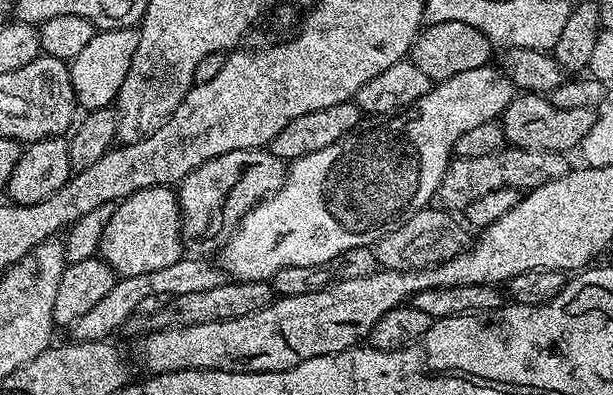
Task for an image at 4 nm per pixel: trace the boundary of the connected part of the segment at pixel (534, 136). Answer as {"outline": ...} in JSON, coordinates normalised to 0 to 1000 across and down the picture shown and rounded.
{"outline":[[[852,233],[838,243],[837,258],[824,273],[814,304],[824,334],[825,359],[838,377],[927,390],[928,377],[940,380],[958,342],[958,332],[971,322],[972,299],[974,286],[967,276],[958,271],[914,276],[897,261],[894,243]]]}

